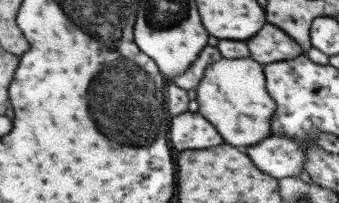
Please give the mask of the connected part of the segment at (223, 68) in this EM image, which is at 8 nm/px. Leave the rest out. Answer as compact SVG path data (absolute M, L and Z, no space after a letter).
M252 58L220 60L206 68L206 74L196 90L200 114L210 120L224 140L232 146L252 146L269 137L270 119L276 101L268 95L263 65Z

